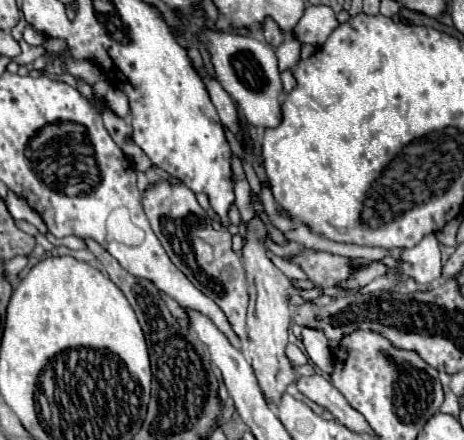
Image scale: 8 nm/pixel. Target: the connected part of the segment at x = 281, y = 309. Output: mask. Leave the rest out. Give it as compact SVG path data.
M255 217L249 223L247 229L247 241L243 247L243 265L247 271L247 285L249 285L249 309L247 309L247 335L249 339L243 343L243 355L249 357L255 377L259 381L259 387L267 395L269 401L277 403L281 395L285 393L287 385L293 383L299 375L313 375L315 369L311 365L293 365L285 357L285 345L287 345L287 325L289 325L289 295L299 293L306 300L319 297L321 293L317 289L311 291L295 291L291 287L291 281L267 259L265 247L261 243L261 237L265 237L265 227L259 217Z

